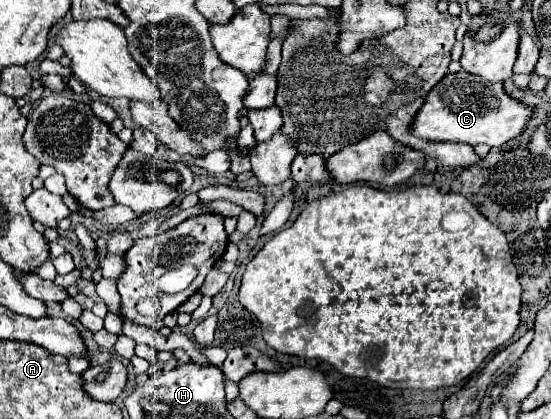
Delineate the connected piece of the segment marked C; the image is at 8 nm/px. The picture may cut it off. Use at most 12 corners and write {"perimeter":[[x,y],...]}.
{"perimeter":[[460,71],[428,93],[412,133],[488,147],[516,139],[532,107]]}

